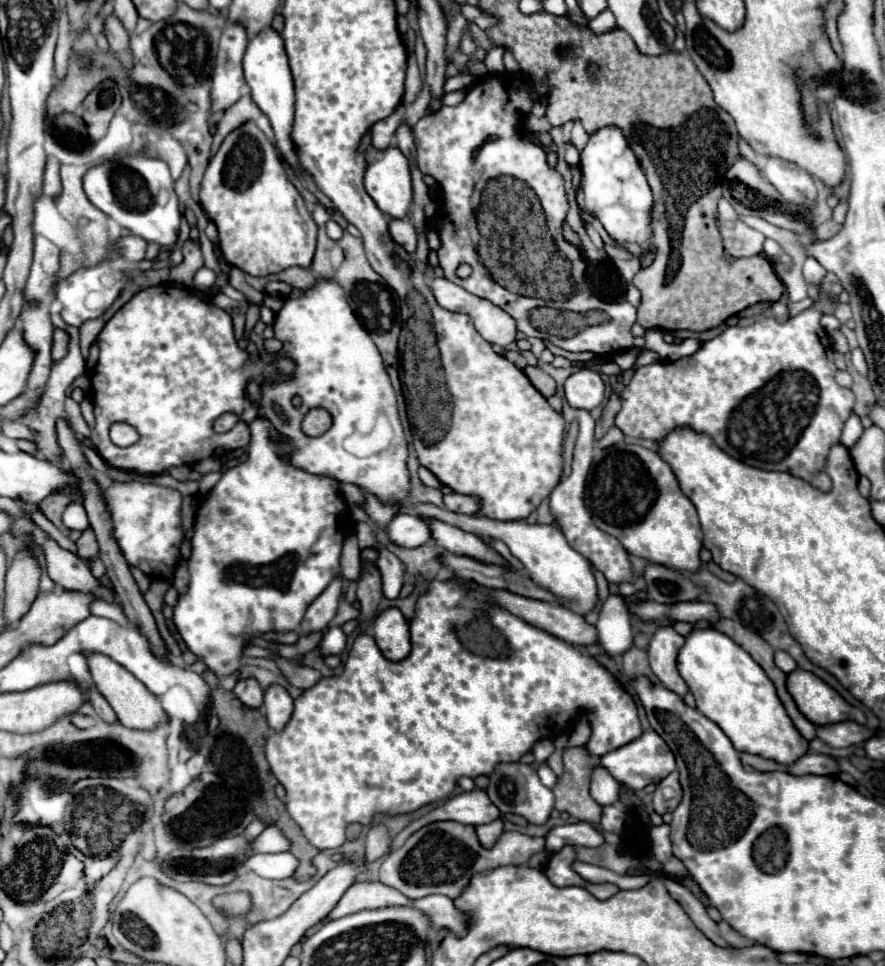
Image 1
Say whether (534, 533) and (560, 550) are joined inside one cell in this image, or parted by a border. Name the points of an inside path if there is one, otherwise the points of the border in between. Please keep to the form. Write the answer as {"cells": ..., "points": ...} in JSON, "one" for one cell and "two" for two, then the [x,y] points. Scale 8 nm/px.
{"cells":"one","points":[[547,544]]}

